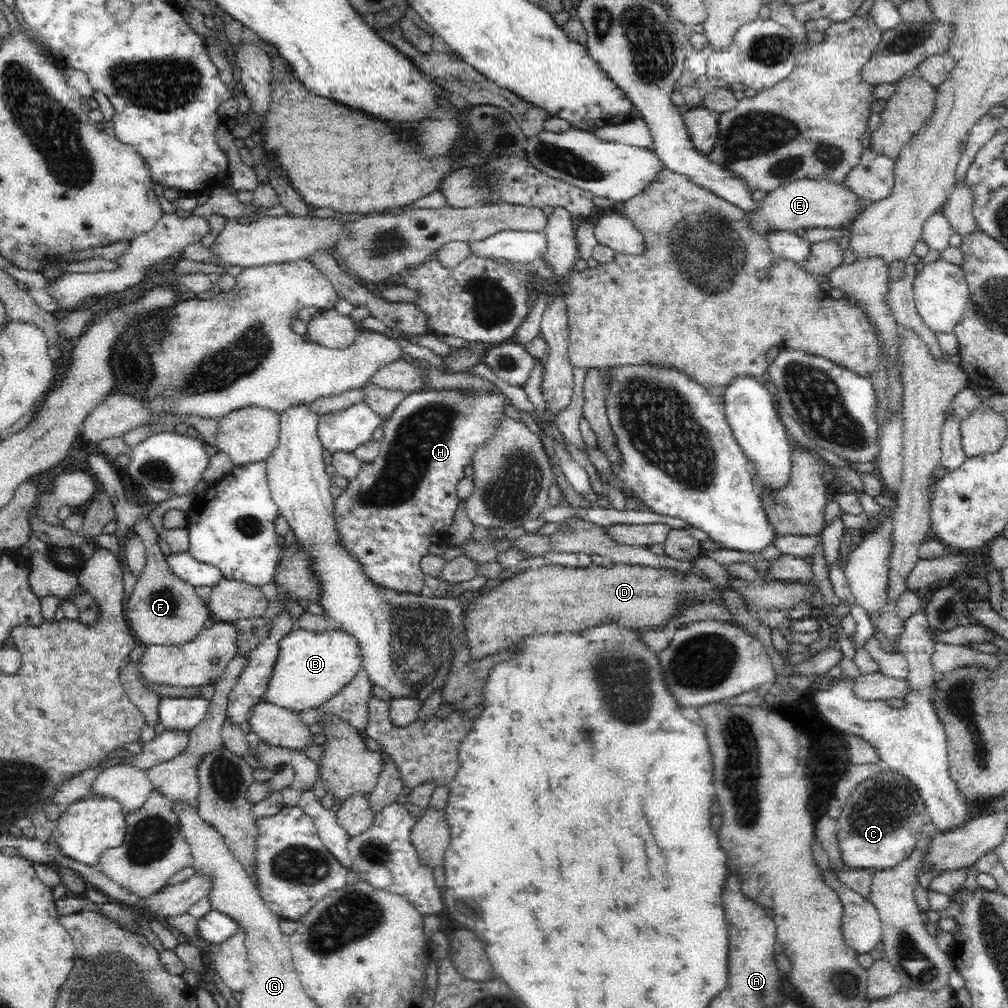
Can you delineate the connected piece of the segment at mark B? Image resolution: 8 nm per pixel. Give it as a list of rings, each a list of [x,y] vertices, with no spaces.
[[[293,627],[278,640],[278,656],[274,662],[273,678],[266,684],[261,702],[274,703],[293,713],[320,708],[349,685],[362,669],[357,639],[335,627],[321,633]]]

